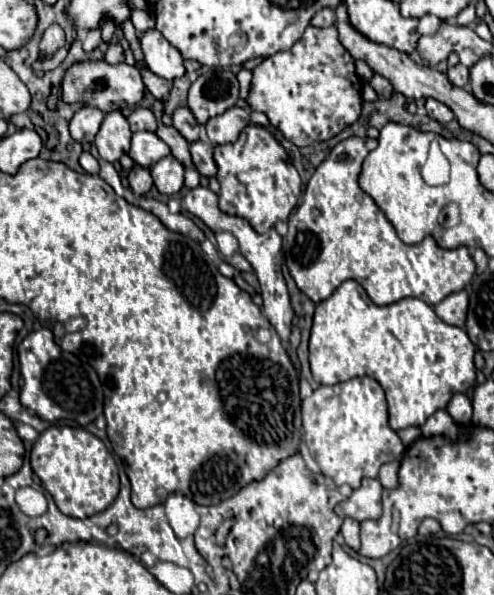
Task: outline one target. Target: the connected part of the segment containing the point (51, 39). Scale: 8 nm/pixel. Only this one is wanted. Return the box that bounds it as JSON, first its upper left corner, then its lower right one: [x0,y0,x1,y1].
[41,24,65,56]

